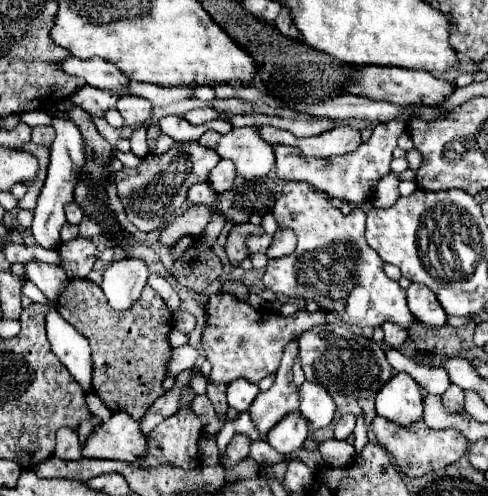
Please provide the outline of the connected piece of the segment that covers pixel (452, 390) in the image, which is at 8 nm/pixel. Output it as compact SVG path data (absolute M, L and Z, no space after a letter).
M454 384L446 390L446 394L442 396L442 400L444 400L444 406L446 406L450 412L460 412L460 410L464 410L464 392L462 392L458 386L454 386Z

